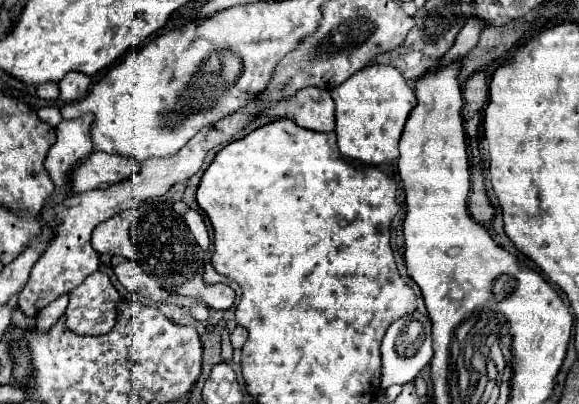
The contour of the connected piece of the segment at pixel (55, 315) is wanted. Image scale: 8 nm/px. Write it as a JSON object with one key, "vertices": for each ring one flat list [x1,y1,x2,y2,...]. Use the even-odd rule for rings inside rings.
{"vertices":[[65,294,46,306,37,317,36,328,39,331,48,331,64,314,69,302,69,295]]}

